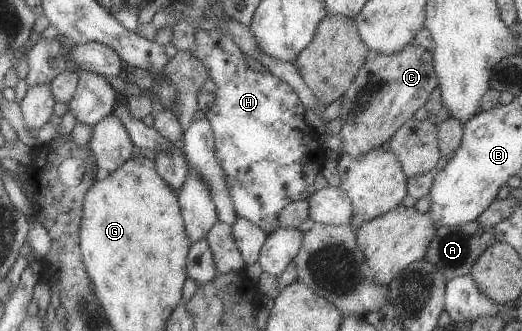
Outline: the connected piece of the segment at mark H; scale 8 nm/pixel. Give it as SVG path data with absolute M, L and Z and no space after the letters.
M196 27L193 33L194 43L189 52L199 60L200 63L206 68L208 78L214 83L214 91L212 92L214 103L210 106L209 110L206 110L204 117L210 124L212 133L214 134L214 149L216 159L222 166L222 173L225 177L226 185L233 203L233 208L237 217L243 217L245 220L257 225L266 235L272 233L278 228L278 218L280 212L293 201L300 201L307 199L308 196L315 192L313 187L313 179L315 175L319 173L322 164L325 160L325 148L321 145L321 137L319 134L305 122L304 106L301 104L300 98L295 94L295 91L285 82L279 80L276 76L270 74L269 71L255 70L249 68L245 63L245 54L242 50L230 39L229 35L222 33L219 29L203 30Z

